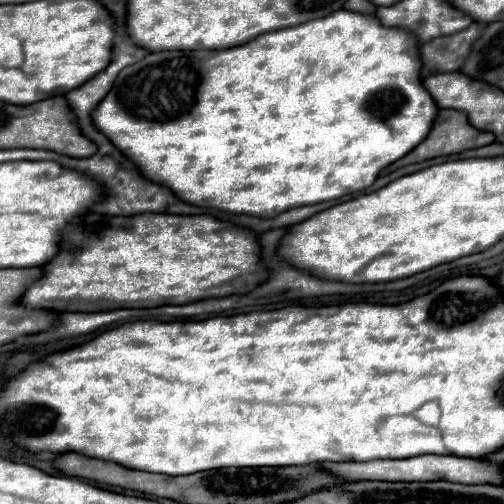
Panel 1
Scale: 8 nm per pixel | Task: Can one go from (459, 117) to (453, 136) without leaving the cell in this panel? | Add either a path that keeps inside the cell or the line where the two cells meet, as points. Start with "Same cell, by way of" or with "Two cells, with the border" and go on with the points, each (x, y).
Same cell, by way of (453, 127)

